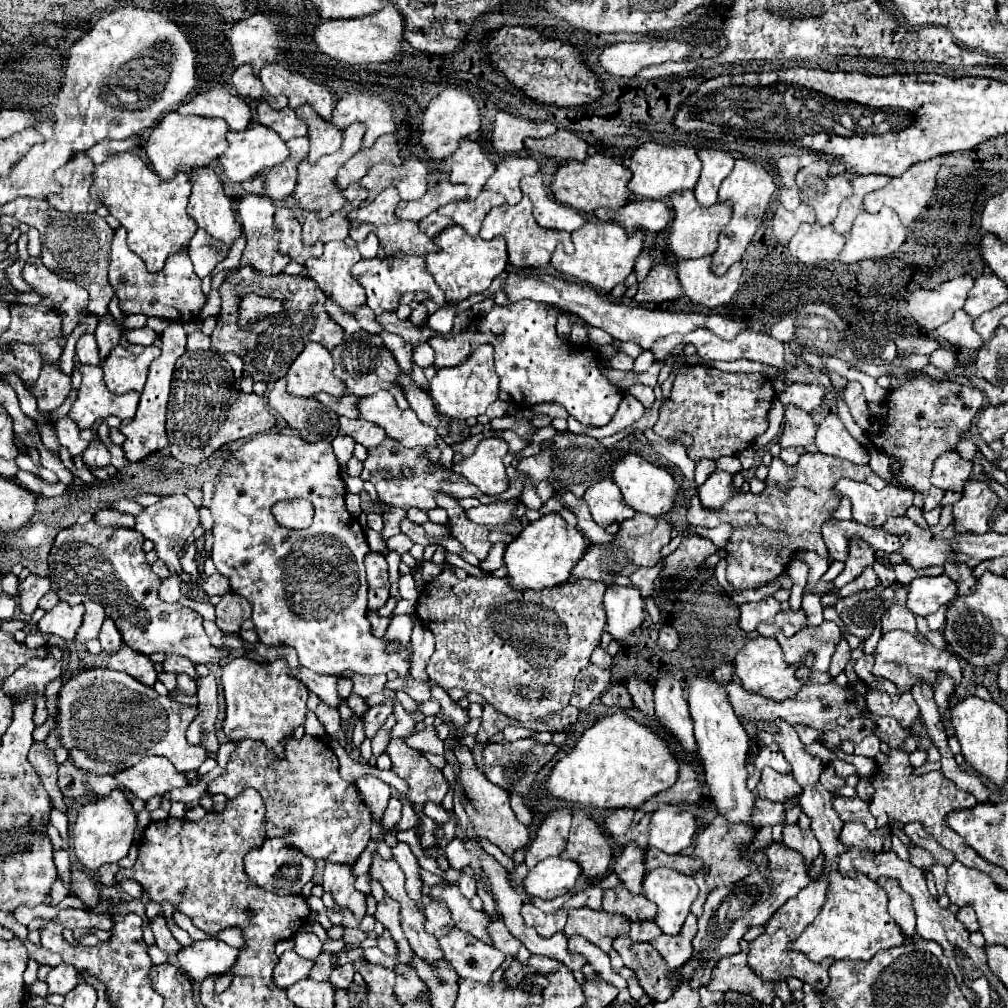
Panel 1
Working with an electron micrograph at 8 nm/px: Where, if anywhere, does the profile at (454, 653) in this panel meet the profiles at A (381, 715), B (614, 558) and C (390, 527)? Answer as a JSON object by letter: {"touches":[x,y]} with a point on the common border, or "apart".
{"A":"apart","B":{"touches":[593,580]},"C":"apart"}

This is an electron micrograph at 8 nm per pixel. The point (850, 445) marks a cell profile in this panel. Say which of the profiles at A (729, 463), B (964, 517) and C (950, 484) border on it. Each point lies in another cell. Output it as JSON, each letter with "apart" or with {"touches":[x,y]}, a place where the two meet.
{"A":"apart","B":"apart","C":"apart"}

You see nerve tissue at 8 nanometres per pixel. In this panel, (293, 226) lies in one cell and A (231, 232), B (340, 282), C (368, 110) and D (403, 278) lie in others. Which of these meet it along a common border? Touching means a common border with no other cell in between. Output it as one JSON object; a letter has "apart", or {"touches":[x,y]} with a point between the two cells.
{"A":"apart","B":{"touches":[314,256]},"C":"apart","D":"apart"}

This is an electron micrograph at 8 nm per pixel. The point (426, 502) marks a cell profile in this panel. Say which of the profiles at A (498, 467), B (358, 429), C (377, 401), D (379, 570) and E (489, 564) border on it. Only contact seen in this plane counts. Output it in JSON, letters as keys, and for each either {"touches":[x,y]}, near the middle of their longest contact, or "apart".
{"A":{"touches":[481,490]},"B":{"touches":[378,444]},"C":{"touches":[410,447]},"D":"apart","E":"apart"}

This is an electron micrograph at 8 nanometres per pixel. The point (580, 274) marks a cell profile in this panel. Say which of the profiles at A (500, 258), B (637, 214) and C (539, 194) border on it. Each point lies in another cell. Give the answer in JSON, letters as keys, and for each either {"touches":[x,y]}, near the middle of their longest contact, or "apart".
{"A":"apart","B":{"touches":[623,226]},"C":{"touches":[578,228]}}

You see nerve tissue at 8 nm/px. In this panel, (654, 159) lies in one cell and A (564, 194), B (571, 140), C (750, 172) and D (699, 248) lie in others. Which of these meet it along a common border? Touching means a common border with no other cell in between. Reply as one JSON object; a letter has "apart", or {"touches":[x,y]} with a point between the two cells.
{"A":{"touches":[630,178]},"B":"apart","C":"apart","D":{"touches":[680,190]}}

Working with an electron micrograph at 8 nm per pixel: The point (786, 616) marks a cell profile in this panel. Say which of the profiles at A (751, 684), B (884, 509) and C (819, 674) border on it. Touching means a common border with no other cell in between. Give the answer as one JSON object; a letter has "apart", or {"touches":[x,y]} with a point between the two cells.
{"A":{"touches":[765,636]},"B":"apart","C":{"touches":[791,635]}}

